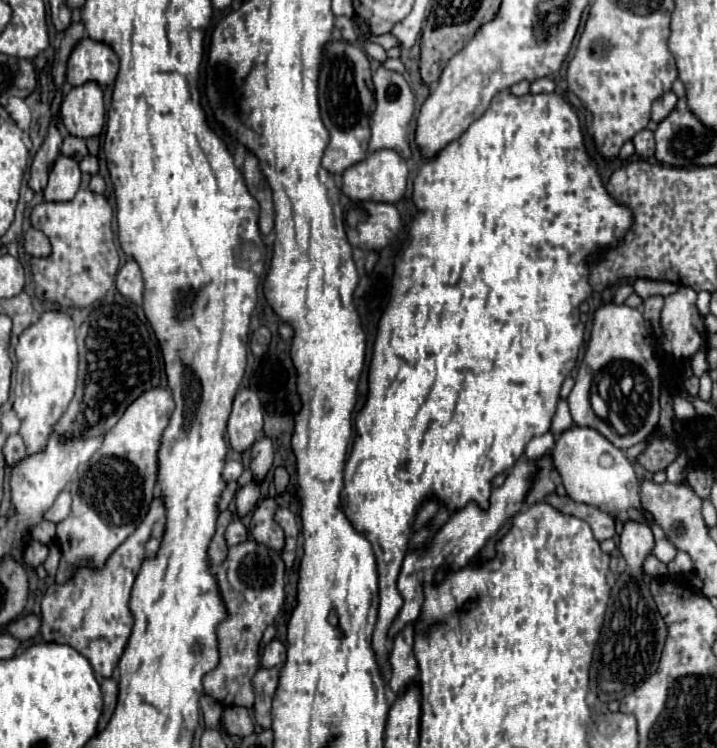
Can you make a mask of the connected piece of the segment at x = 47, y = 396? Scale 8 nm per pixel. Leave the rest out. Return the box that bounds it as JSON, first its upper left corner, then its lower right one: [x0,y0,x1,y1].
[13,312,77,456]

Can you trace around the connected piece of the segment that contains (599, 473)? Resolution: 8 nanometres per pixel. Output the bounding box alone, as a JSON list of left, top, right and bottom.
[551,426,647,532]

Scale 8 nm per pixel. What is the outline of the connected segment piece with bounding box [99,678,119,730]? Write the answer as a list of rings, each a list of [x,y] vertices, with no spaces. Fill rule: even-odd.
[[[101,678],[101,692],[103,692],[103,700],[105,700],[105,708],[103,708],[103,720],[99,724],[99,730],[103,730],[103,726],[109,722],[115,704],[117,704],[117,692],[119,692],[119,684],[113,678]]]

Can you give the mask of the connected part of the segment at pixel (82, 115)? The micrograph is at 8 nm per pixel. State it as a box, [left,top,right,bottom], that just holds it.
[61,82,105,136]

